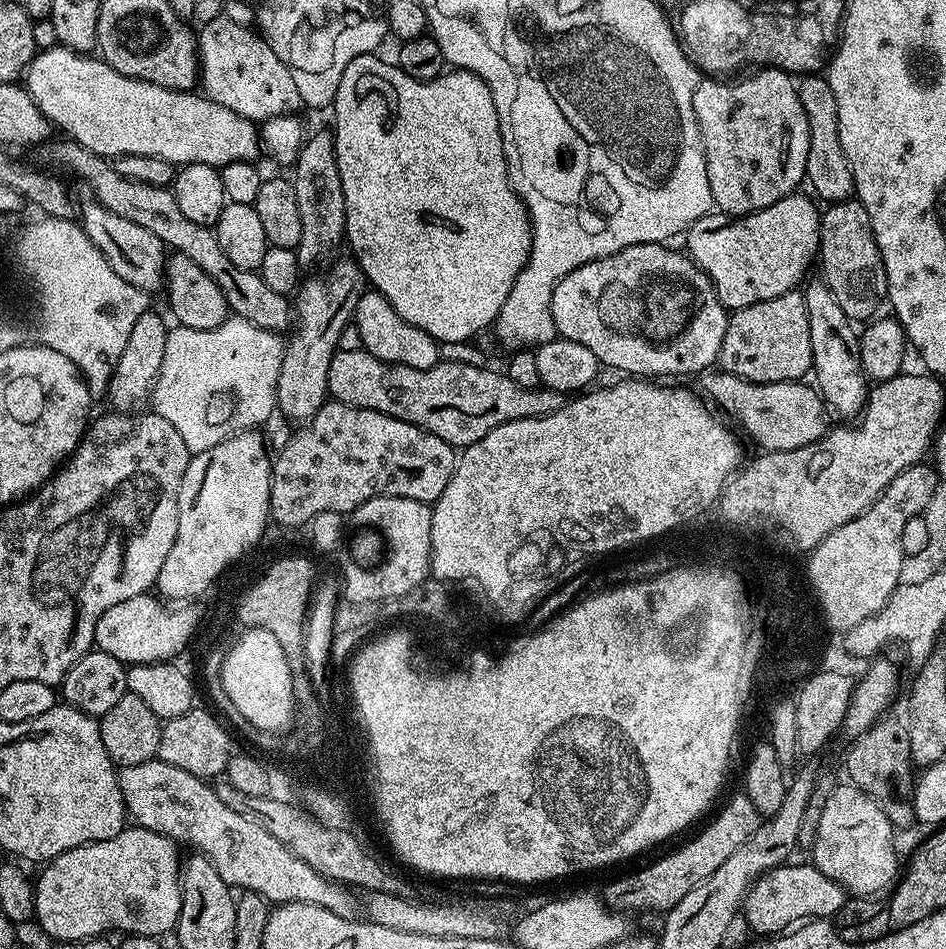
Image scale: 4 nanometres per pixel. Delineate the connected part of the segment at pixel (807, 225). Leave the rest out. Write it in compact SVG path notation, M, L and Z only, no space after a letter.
M800 195L787 196L774 202L774 206L724 222L728 224L720 224L719 215L709 214L688 227L687 255L710 278L725 308L735 310L778 298L793 291L808 267L813 267L820 250L822 212L816 209L817 201L811 195Z

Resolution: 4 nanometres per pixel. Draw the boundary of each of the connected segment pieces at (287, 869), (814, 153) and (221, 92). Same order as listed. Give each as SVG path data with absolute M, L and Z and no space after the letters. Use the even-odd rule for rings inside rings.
M160 759L138 762L138 766L126 766L117 771L118 786L122 790L124 799L124 811L132 816L139 827L146 830L154 830L163 836L169 836L181 845L189 844L192 850L205 856L212 863L214 870L218 870L222 882L226 882L233 890L253 891L267 900L269 905L289 904L290 902L306 902L314 906L322 906L334 914L338 914L347 920L357 915L356 900L353 889L349 885L342 884L338 880L332 880L323 876L314 866L302 862L288 849L287 844L278 842L274 834L262 830L258 822L254 822L249 816L238 814L238 810L230 810L222 798L218 798L216 788L207 779L186 774L186 770L178 770L178 766L170 766L170 762L162 762Z
M804 74L799 77L796 93L798 102L802 102L802 110L806 114L810 134L810 150L806 154L804 171L806 184L813 188L811 191L821 201L824 199L828 204L853 199L856 190L854 174L850 170L846 150L842 150L842 138L838 138L838 102L834 102L834 90L830 90L827 79L823 75Z
M223 14L208 21L197 35L197 52L200 54L200 86L209 100L234 110L253 122L263 122L270 117L287 116L297 113L302 107L298 86L294 83L292 71L275 54L267 40L252 28L239 27Z

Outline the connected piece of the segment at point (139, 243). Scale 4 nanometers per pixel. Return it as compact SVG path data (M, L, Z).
M88 202L88 205L81 207L78 212L78 220L84 232L102 250L106 262L116 272L123 272L126 282L138 290L149 294L155 294L164 288L164 265L166 263L166 249L162 238L157 238L151 230L145 230L135 222L130 222L120 215L106 210L102 205L95 202Z

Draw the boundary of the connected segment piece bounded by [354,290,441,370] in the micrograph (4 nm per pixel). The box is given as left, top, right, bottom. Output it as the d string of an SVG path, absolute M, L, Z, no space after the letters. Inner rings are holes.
M365 290L358 298L354 323L358 326L358 334L362 334L363 349L374 358L387 364L410 366L414 370L426 370L439 364L440 344L426 330L418 330L418 326L410 326L381 292Z

